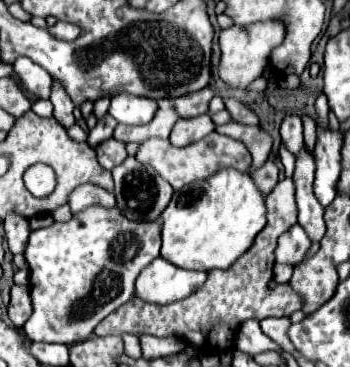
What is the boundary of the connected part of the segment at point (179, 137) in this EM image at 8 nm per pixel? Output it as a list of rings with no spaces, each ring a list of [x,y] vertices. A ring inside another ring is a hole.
[[[203,114],[193,120],[177,120],[169,140],[173,146],[187,146],[197,140],[203,140],[211,132],[215,132],[215,124],[209,114]]]

